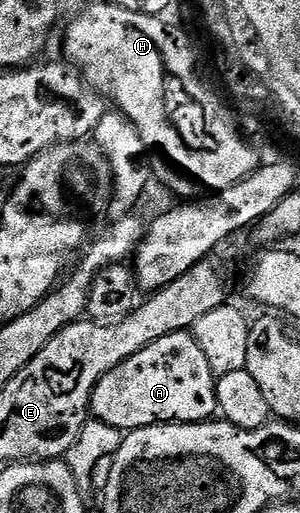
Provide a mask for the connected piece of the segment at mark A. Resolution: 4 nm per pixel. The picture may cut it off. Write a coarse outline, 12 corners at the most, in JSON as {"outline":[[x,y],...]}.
{"outline":[[190,330],[99,379],[94,418],[202,423],[217,377]]}

